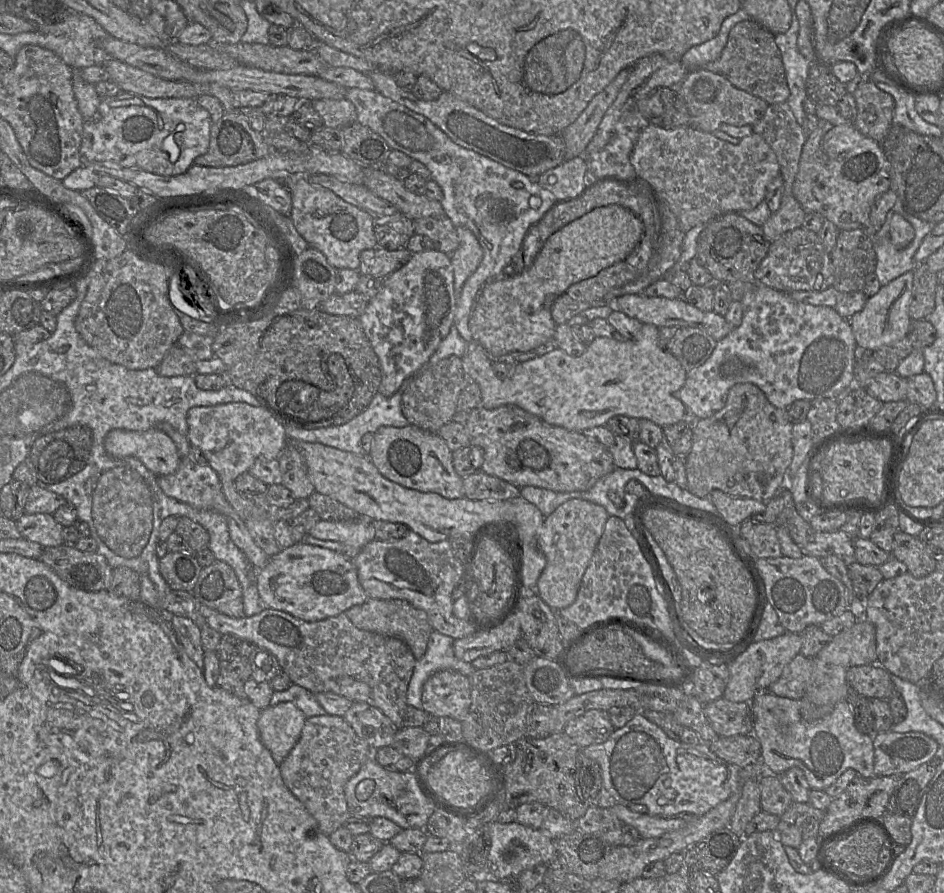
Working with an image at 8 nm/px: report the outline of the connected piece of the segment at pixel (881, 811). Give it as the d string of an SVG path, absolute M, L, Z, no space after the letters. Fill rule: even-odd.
M893 774L889 776L875 776L873 778L857 775L854 777L847 788L839 796L833 798L833 801L827 808L825 817L819 825L818 843L860 818L872 816L883 817L887 812L890 797L898 785L901 776L903 775Z

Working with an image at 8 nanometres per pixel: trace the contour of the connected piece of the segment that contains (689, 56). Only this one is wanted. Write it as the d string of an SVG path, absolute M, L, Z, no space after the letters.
M741 8L723 20L716 36L689 48L679 61L688 71L702 69L705 64L715 61L720 56L731 28L736 23L749 19L752 18Z

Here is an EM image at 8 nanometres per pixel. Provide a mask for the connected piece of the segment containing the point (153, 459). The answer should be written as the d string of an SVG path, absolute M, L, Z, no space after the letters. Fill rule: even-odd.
M157 428L143 432L113 429L106 435L104 446L116 459L137 458L156 477L174 473L181 461L175 443Z

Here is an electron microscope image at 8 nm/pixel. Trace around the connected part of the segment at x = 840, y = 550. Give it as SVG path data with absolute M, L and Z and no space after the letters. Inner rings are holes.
M843 530L815 532L804 546L799 546L803 556L823 558L836 555L846 561L854 560L854 538Z

